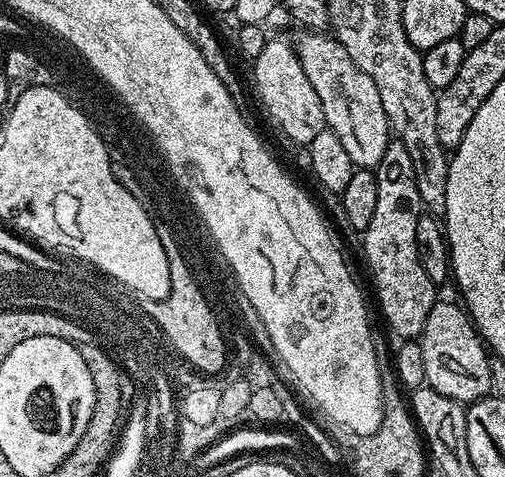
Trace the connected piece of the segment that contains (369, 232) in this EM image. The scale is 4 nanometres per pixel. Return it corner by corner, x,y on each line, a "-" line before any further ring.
398,142
388,144
385,154
381,154
381,162
374,168
377,178
377,210
369,226
361,233
363,240
363,256
375,275
375,296
379,299
379,308
383,311
383,320
401,336
404,341
414,341
422,336
425,318
429,318
429,310
437,303
437,286
421,270
421,262
417,258
417,222
421,215
421,205
417,194
417,174
413,174
413,161
409,158
409,150

